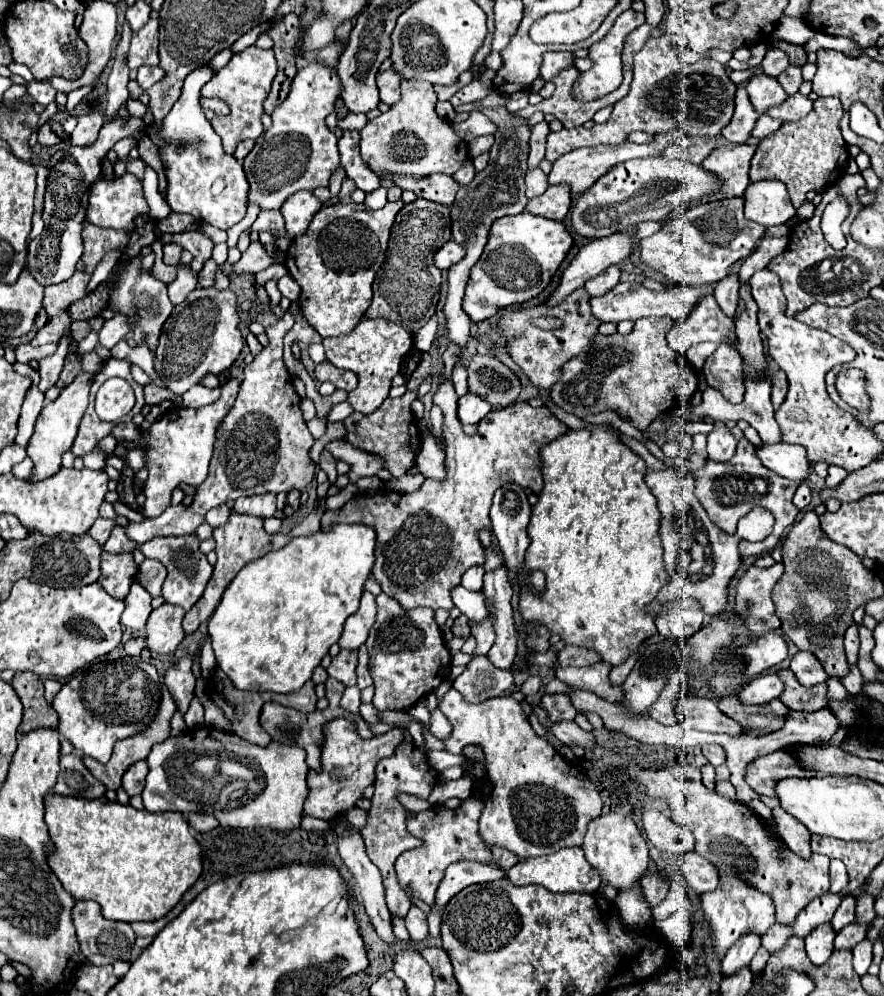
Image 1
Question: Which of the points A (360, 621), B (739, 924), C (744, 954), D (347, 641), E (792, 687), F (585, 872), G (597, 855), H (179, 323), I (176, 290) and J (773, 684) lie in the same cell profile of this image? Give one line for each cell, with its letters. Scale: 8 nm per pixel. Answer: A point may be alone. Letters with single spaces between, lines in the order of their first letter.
A D
B
C
E
F
G
H
I
J

